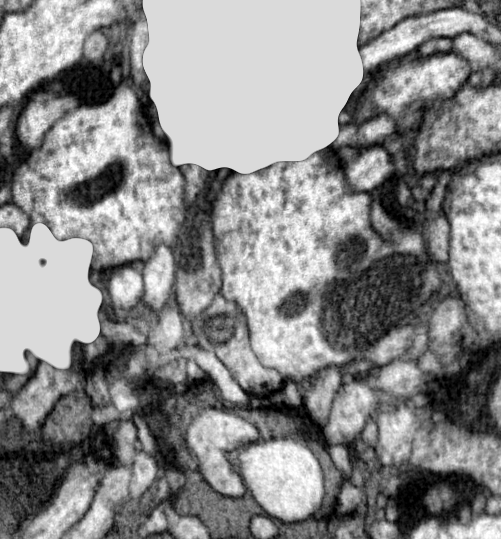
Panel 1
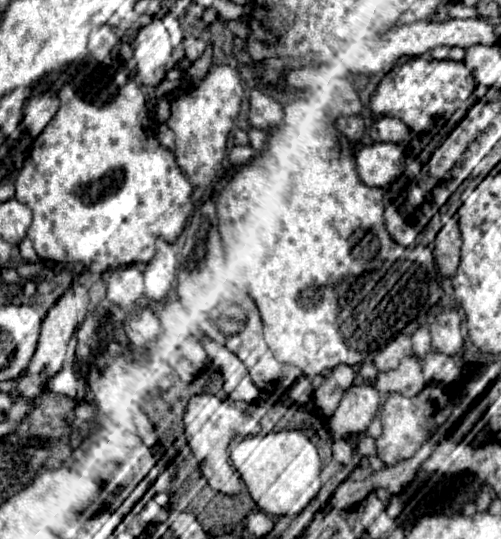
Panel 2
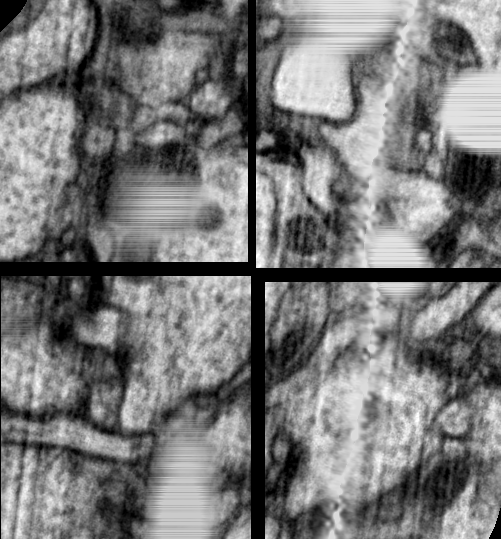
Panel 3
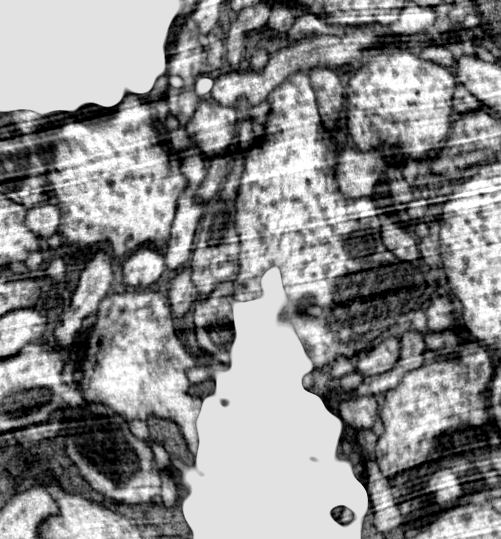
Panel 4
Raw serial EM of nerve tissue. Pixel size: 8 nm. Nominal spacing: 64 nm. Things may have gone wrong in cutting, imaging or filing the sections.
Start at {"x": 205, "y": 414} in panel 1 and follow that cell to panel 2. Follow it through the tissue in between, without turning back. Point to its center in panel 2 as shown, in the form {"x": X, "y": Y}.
{"x": 211, "y": 426}

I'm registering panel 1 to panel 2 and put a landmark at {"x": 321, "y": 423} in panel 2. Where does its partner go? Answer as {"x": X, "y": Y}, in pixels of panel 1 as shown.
{"x": 315, "y": 427}

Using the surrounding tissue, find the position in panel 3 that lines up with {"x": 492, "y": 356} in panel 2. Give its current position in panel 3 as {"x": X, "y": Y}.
{"x": 66, "y": 92}

